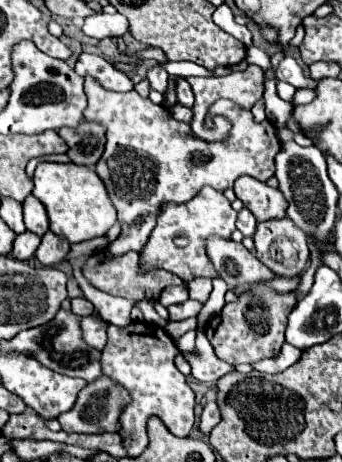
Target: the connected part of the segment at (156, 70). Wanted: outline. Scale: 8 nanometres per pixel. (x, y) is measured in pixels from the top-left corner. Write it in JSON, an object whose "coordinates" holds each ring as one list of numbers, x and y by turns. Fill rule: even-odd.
{"coordinates":[[157,64,157,66,153,66,153,68,147,72,147,80,149,80,149,84,151,84,153,90,157,90,157,92,163,94,163,92,167,90,169,74,165,72,165,68,161,68,161,66]]}

